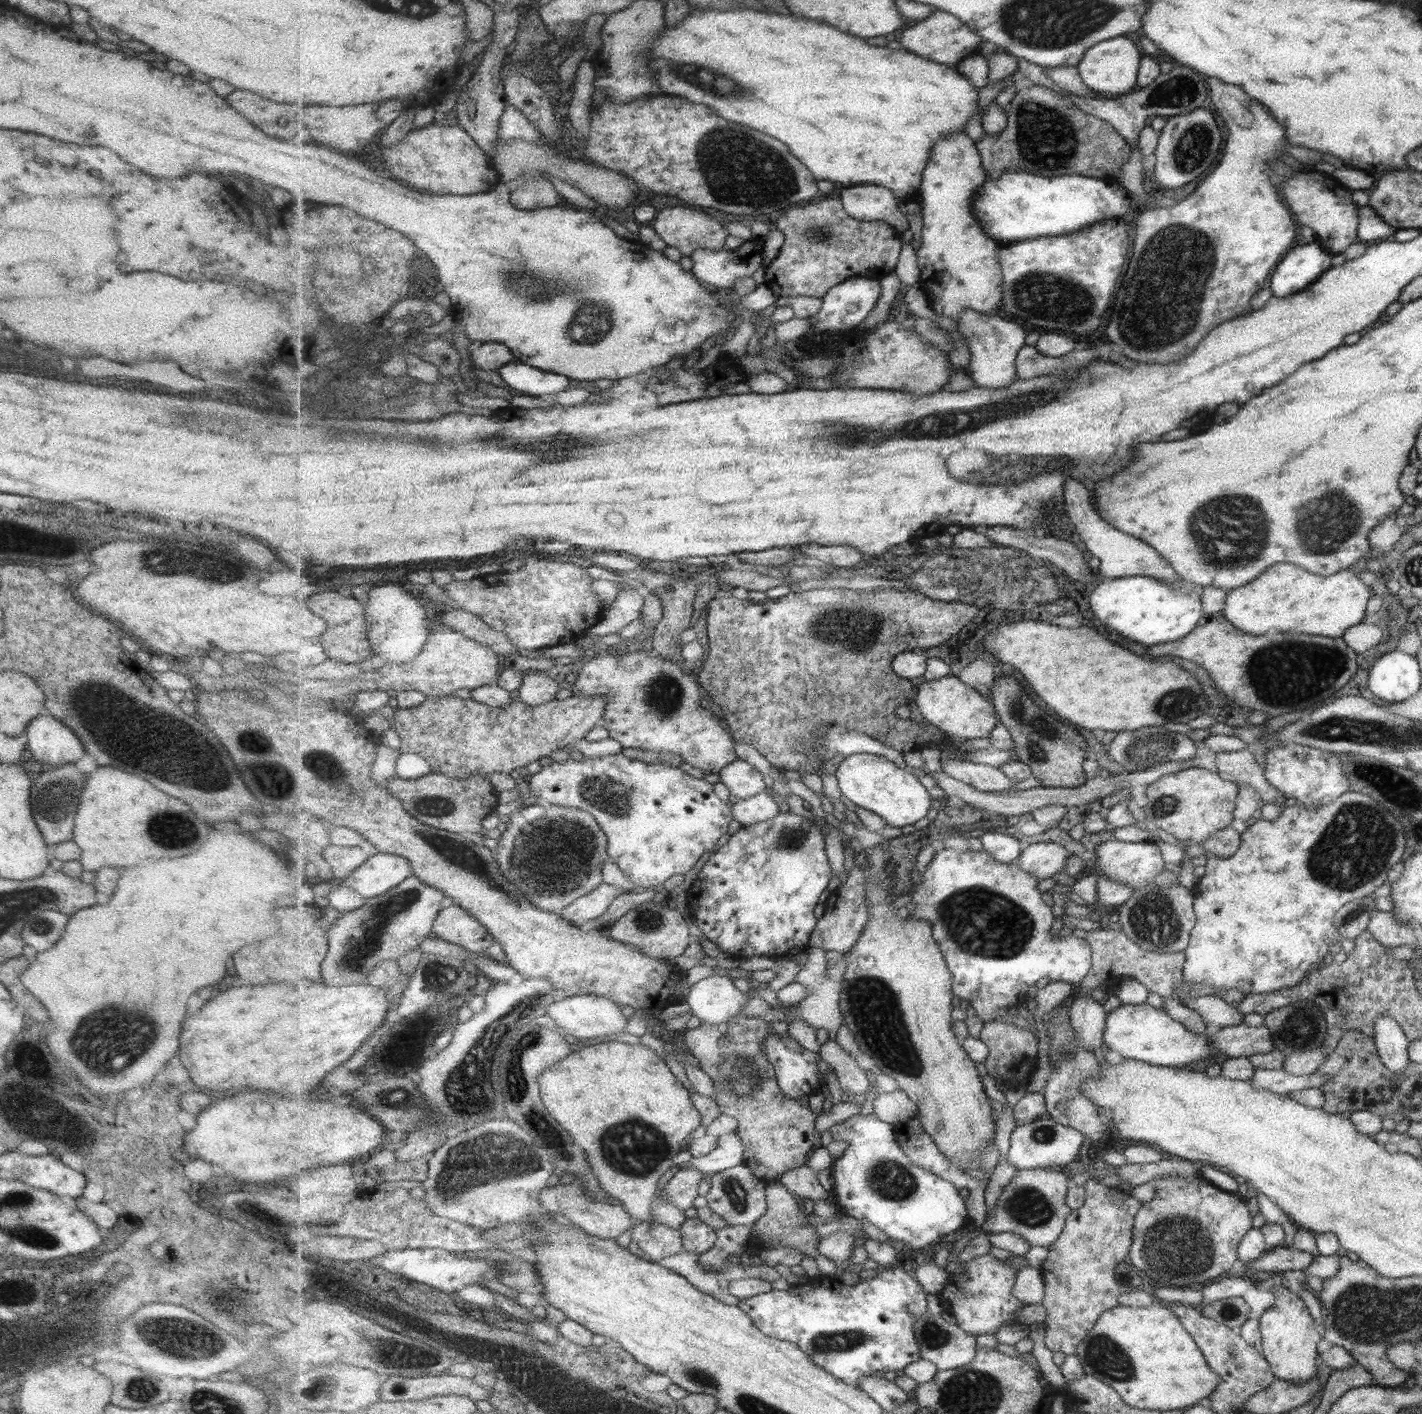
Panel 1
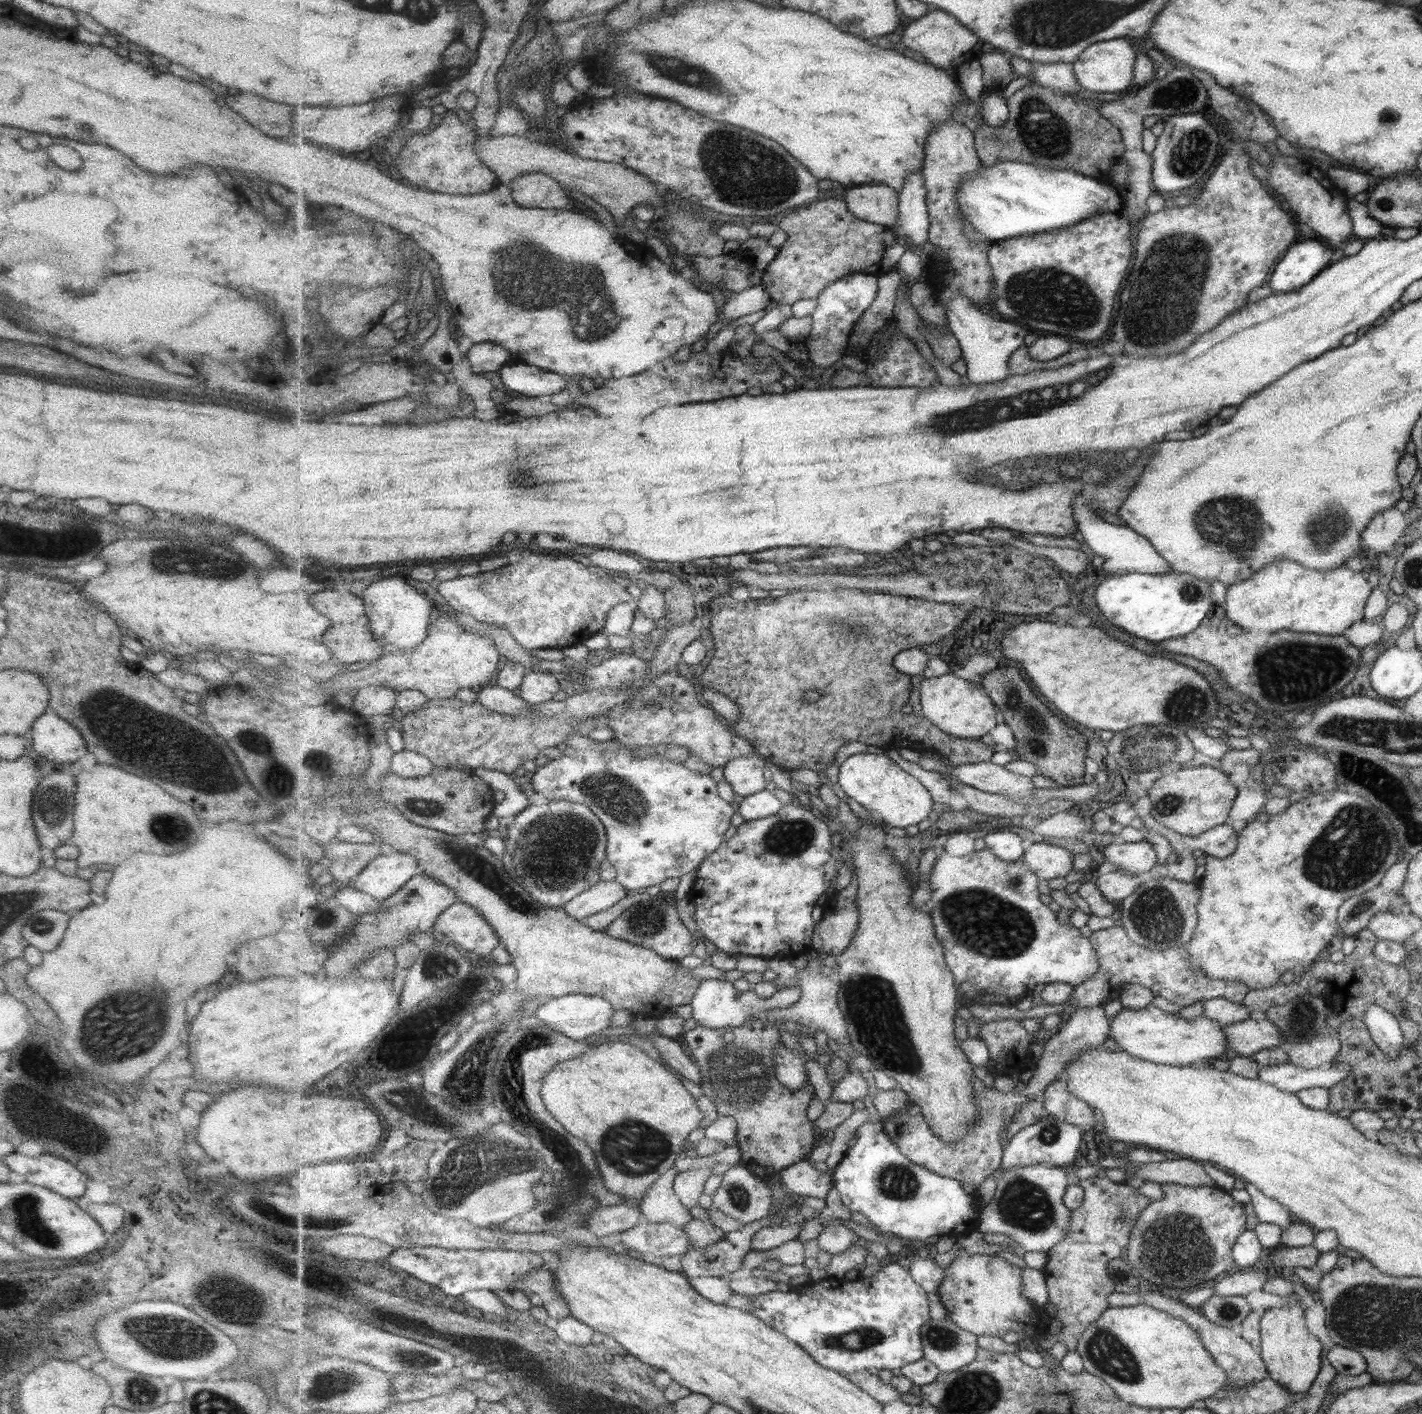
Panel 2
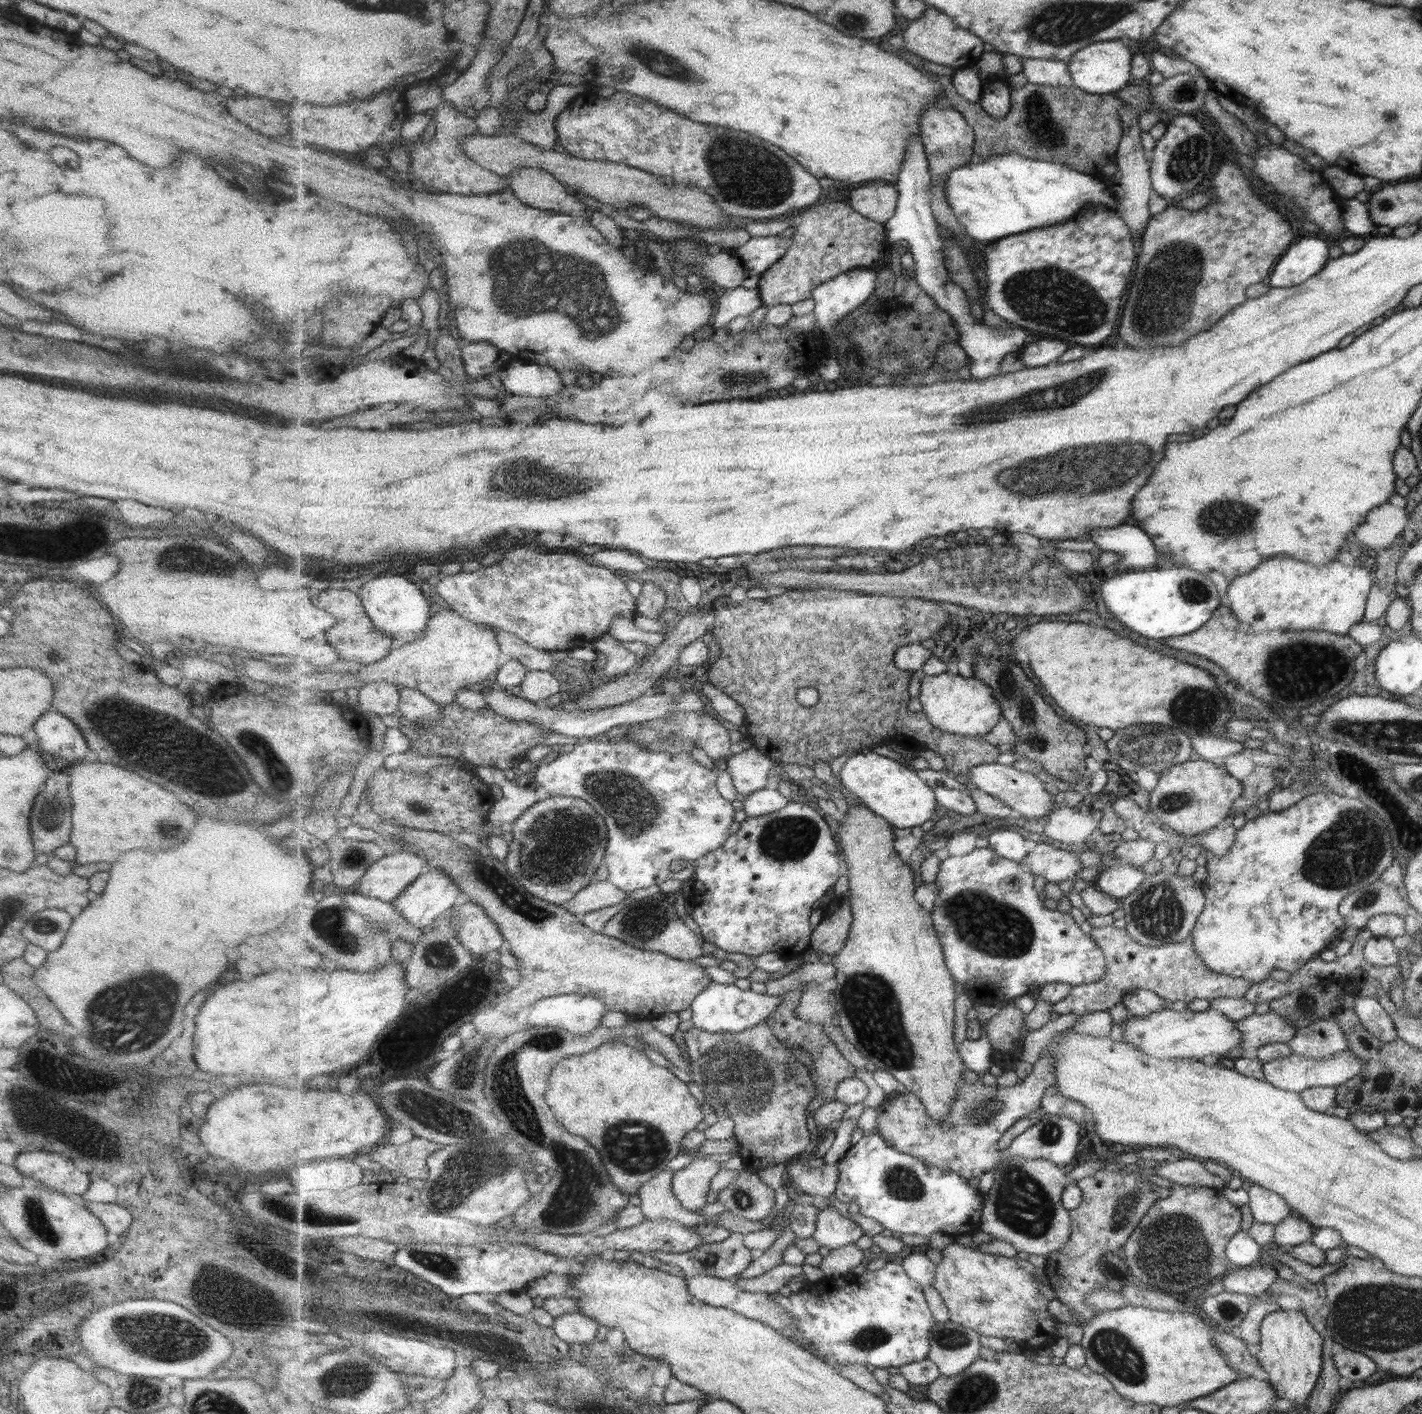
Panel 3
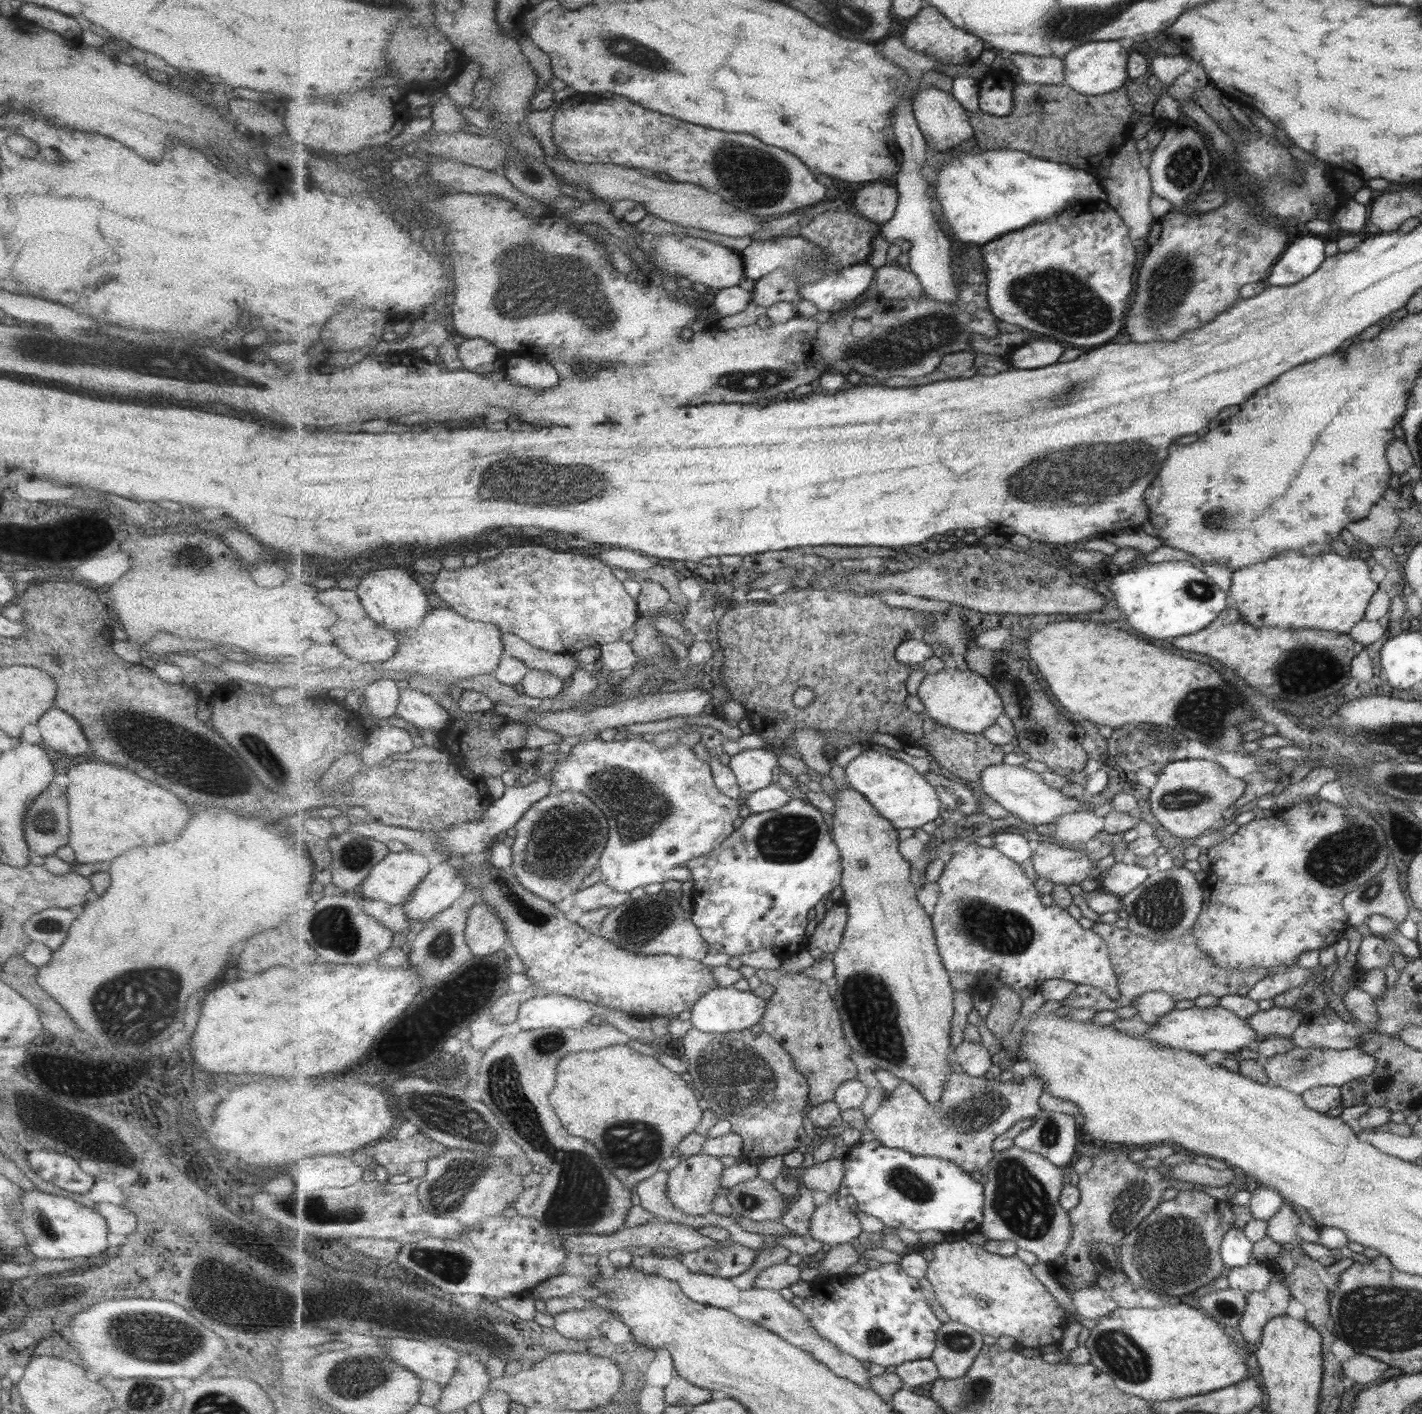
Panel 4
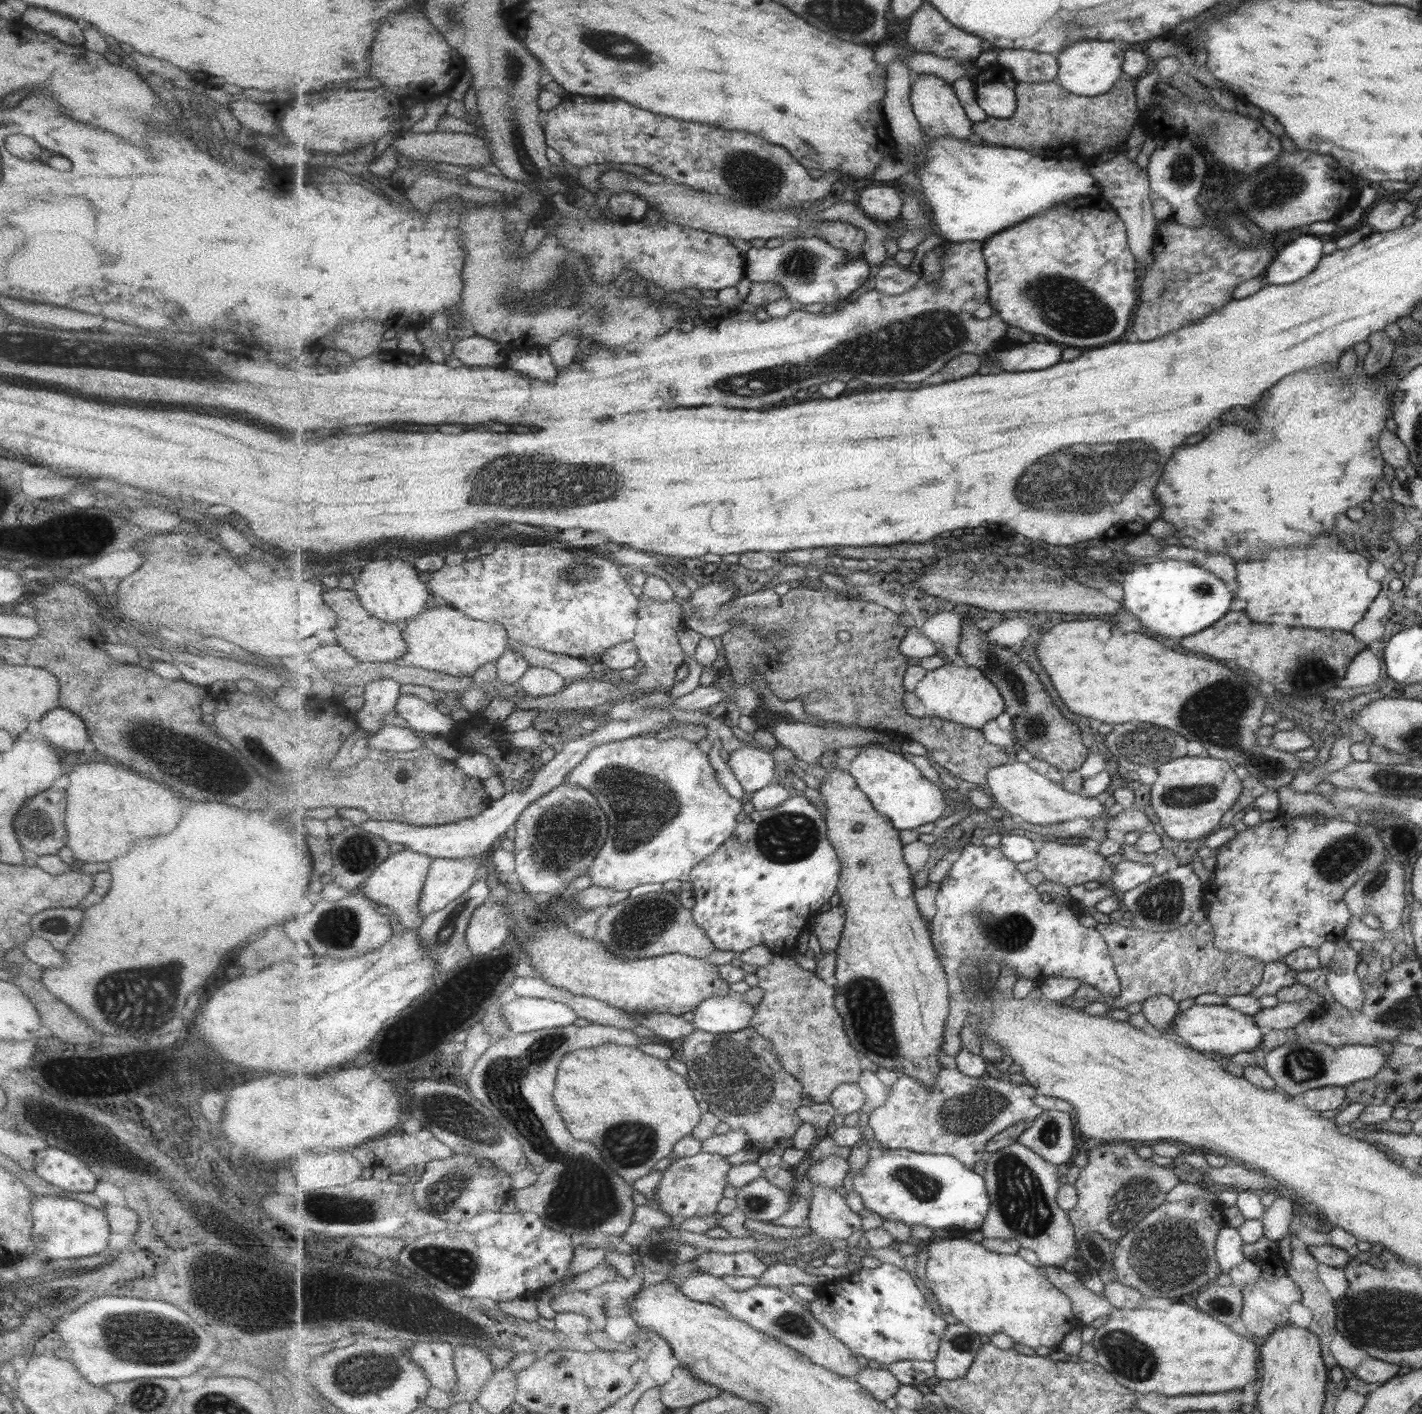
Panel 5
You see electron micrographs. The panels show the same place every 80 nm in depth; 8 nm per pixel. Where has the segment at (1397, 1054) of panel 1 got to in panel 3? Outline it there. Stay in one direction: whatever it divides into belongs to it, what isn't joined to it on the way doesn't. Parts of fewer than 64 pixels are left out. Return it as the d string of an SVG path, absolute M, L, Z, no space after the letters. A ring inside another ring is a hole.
M1359 997L1351 1009L1361 1021L1363 1028L1369 1030L1370 1035L1377 1041L1391 1043L1398 1038L1394 1022L1385 1014L1383 1008L1374 998Z

